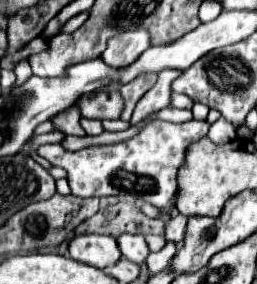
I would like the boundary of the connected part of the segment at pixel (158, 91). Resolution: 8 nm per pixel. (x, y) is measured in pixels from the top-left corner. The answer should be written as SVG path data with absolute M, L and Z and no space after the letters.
M162 70L162 72L158 74L156 84L154 84L154 86L140 98L140 102L136 104L136 110L134 110L134 114L132 114L130 124L138 124L138 122L142 122L146 116L150 116L150 114L154 114L154 112L170 106L170 94L172 94L170 84L172 84L180 74L182 74L180 70Z

